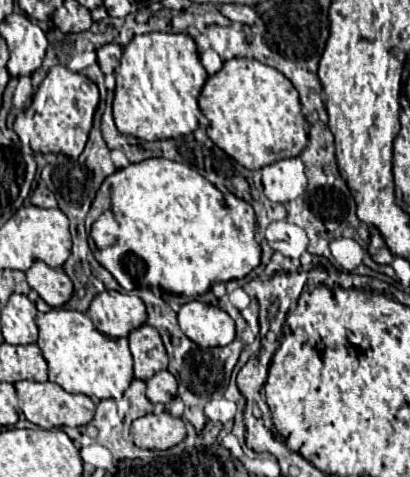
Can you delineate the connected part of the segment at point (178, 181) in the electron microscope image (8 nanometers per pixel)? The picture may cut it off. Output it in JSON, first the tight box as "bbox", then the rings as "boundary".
{"bbox":[88,158,260,296],"boundary":[[[148,158],[142,160],[138,164],[130,164],[122,170],[116,170],[114,174],[110,174],[102,186],[98,188],[98,194],[90,206],[88,216],[92,218],[90,224],[90,238],[94,242],[94,256],[98,258],[98,262],[118,280],[118,284],[124,290],[134,290],[134,288],[162,288],[166,292],[172,294],[180,294],[180,296],[200,296],[206,294],[212,284],[216,282],[228,282],[228,280],[238,280],[244,278],[246,274],[250,274],[258,264],[260,264],[260,246],[254,240],[254,228],[256,228],[256,216],[254,210],[248,202],[244,202],[242,198],[236,198],[230,192],[220,192],[214,184],[210,184],[204,176],[202,176],[194,166],[188,164],[180,164],[180,162],[172,162],[166,158]]]}

